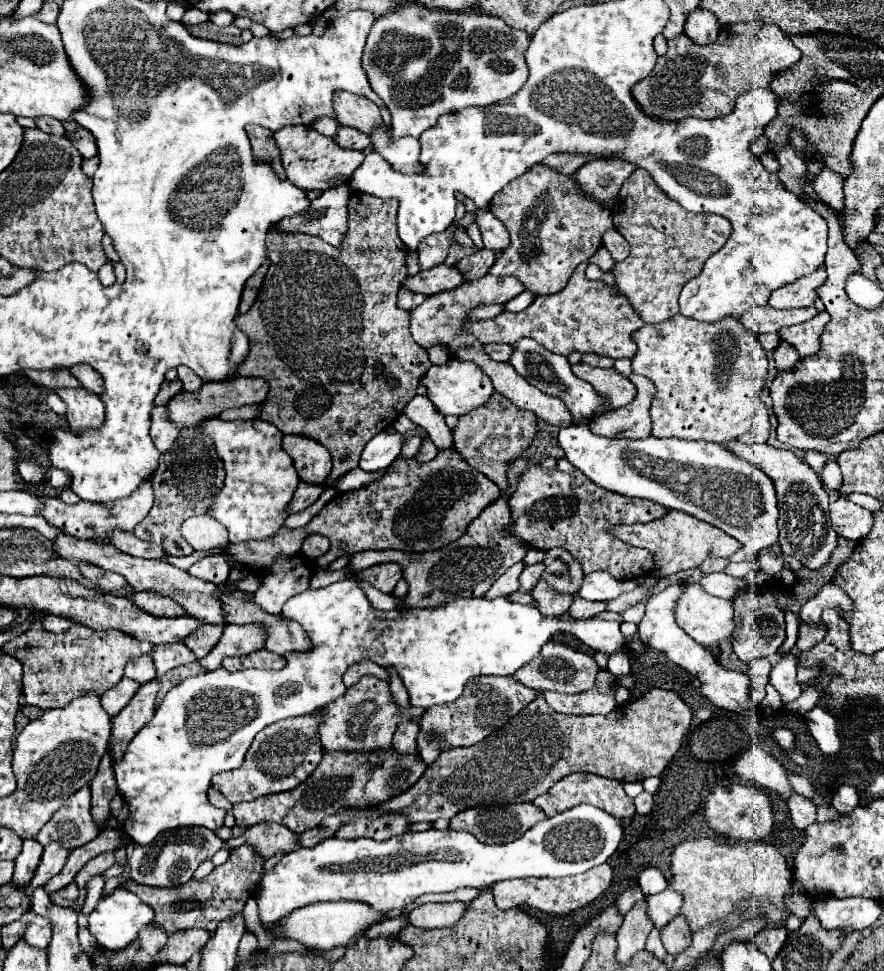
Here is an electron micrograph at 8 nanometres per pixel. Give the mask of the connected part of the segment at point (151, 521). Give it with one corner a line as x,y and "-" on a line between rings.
182,428
174,448
160,456
152,484
156,496
154,506
140,522
140,526
136,526
134,534
142,540
162,546
170,556
192,554
192,546
188,546
188,542
184,542
184,536
180,534
180,524
190,516
208,514
212,510
216,494
220,494
224,486
224,468
214,452
214,444
210,442
210,438
202,432

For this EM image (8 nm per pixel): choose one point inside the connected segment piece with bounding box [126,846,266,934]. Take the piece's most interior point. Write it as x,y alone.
204,904

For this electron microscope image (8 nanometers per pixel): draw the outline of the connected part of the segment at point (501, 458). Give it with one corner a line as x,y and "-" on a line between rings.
494,392
484,406
478,406
476,410
462,416
462,424
458,422
458,426
454,428
454,448
462,454
462,458
472,468
486,474
506,492
510,490
508,484
510,464
528,450
536,434
538,434
538,418
528,410
520,410
518,406
512,406
508,398

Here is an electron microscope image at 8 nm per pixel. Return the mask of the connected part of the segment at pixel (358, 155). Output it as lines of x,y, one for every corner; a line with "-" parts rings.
284,126
274,132
274,140
282,152
282,164
288,180
302,190
328,190
332,186
346,184
354,170
362,164
364,154
356,150
344,150
342,146
336,146
332,138
322,136
310,128
312,126

